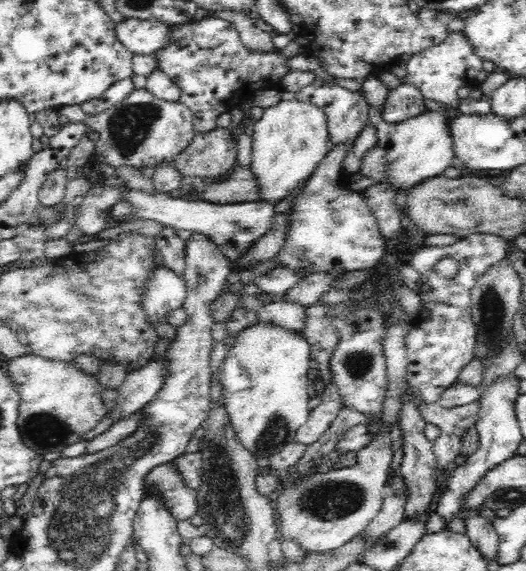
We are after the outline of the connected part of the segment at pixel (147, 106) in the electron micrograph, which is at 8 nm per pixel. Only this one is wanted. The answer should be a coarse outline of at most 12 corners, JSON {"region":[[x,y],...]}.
{"region":[[146,88],[101,114],[57,113],[99,133],[106,168],[175,160],[196,133],[193,111]]}

